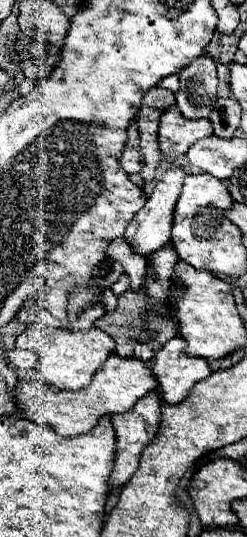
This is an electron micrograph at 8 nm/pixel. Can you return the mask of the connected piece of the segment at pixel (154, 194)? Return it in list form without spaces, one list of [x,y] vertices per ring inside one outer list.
[[[171,166],[161,180],[155,184],[155,188],[149,194],[149,200],[145,204],[145,208],[133,218],[133,222],[127,226],[125,238],[127,242],[131,242],[133,250],[137,250],[139,254],[147,256],[149,252],[159,250],[161,246],[165,246],[171,240],[171,228],[173,228],[173,214],[175,214],[175,204],[181,196],[181,188],[183,188],[183,180],[189,176],[187,168],[183,166]]]

